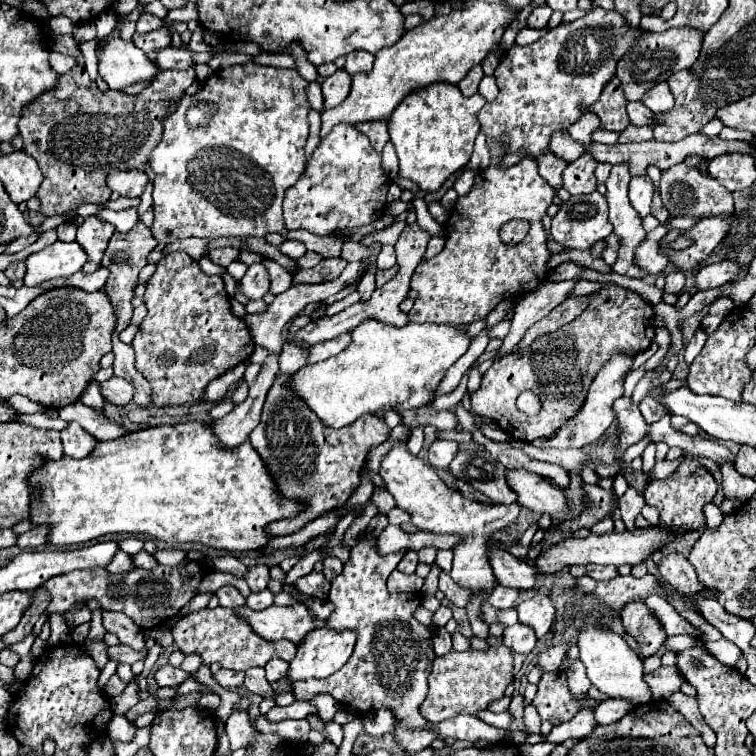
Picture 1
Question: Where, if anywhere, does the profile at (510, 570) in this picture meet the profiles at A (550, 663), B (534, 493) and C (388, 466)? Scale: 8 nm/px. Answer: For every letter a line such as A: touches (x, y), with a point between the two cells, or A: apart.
A: apart
B: apart
C: touches (492, 572)

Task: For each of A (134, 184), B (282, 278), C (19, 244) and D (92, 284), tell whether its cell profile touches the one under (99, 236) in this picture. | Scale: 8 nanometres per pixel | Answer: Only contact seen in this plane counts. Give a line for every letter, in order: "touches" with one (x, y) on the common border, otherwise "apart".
A: apart
B: apart
C: apart
D: touches (91, 272)

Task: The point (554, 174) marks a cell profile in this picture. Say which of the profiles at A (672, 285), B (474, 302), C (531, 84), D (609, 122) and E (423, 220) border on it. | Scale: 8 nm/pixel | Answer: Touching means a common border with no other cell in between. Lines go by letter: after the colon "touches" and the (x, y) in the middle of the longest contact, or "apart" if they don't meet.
A: apart
B: touches (542, 175)
C: touches (541, 152)
D: apart
E: apart

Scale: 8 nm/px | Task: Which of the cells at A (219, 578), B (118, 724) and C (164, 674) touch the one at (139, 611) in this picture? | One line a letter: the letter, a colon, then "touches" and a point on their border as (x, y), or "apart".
A: touches (202, 579)
B: apart
C: apart

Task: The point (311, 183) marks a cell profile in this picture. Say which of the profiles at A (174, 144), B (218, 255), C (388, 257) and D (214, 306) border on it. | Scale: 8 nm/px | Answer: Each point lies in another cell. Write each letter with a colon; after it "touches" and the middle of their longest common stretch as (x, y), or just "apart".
A: touches (300, 229)
B: apart
C: apart
D: apart

